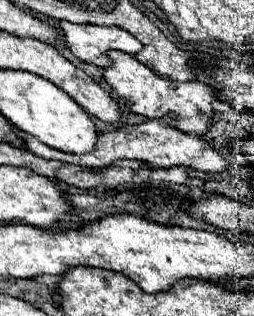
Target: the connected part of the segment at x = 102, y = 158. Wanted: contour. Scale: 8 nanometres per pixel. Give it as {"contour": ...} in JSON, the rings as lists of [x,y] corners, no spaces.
{"contour":[[[160,118],[160,120],[148,120],[142,124],[134,124],[134,126],[126,126],[120,130],[110,130],[110,132],[102,132],[96,144],[96,150],[92,150],[90,154],[64,154],[60,150],[52,150],[50,146],[42,144],[36,138],[28,138],[26,132],[20,132],[20,138],[24,138],[24,142],[28,144],[28,150],[46,158],[46,160],[62,160],[68,164],[80,164],[86,168],[104,168],[104,166],[112,166],[118,160],[142,160],[150,166],[156,168],[172,168],[172,166],[190,166],[194,170],[202,170],[202,172],[224,172],[230,166],[230,158],[226,154],[222,154],[222,150],[216,150],[210,146],[210,142],[206,142],[200,136],[194,134],[186,134],[174,126],[170,126],[170,118]]]}

